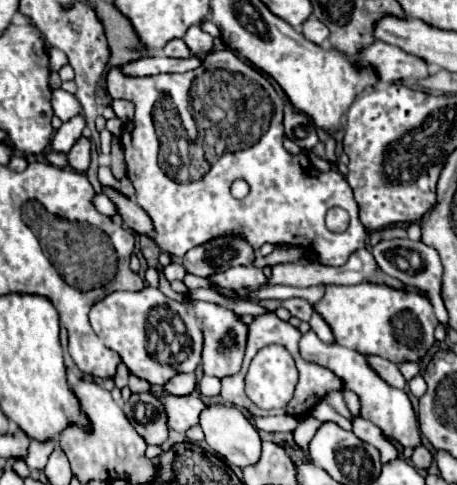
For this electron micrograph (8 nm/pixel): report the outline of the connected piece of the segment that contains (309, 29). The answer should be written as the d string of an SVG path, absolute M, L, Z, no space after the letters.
M311 16L307 20L307 24L303 24L303 36L307 40L311 40L313 44L323 44L329 38L329 28L321 20Z

